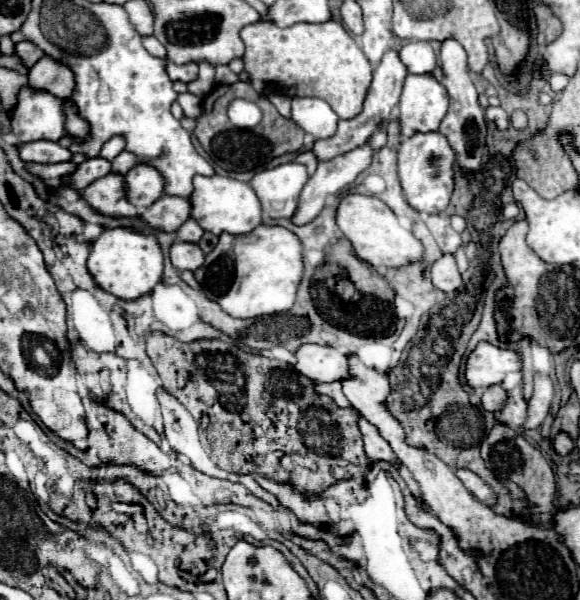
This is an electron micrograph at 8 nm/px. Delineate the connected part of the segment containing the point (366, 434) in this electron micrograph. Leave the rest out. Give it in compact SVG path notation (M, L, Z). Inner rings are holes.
M359 414L357 426L359 426L359 430L361 430L363 444L365 444L365 454L369 456L369 460L387 460L387 462L395 464L395 468L401 470L401 464L395 460L389 442L379 434L379 430L377 430L371 422L367 422L361 414Z

